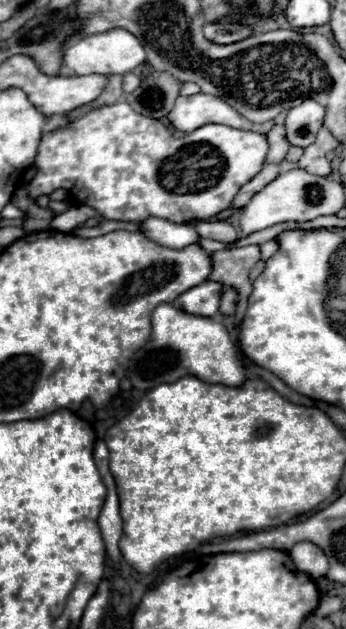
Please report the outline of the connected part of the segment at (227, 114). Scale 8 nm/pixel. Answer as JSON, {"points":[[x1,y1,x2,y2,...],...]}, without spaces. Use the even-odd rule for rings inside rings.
{"points":[[194,94,188,98,180,96,166,118,180,132,194,132,204,124,226,124,232,128,244,126,244,118,236,110,210,94]]}

